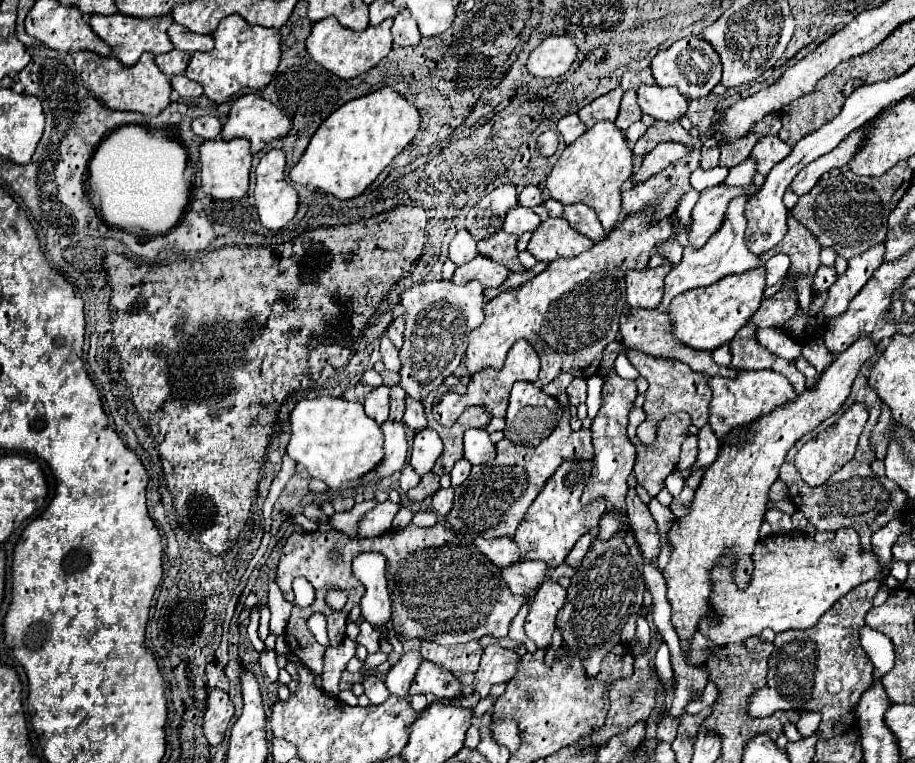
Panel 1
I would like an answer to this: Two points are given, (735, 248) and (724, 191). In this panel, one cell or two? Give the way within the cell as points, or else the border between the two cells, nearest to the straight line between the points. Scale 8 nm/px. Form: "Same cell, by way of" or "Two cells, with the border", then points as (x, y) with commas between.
Two cells, with the border (706, 243), (722, 226), (722, 221), (726, 218), (726, 209), (729, 202), (742, 193), (747, 193), (751, 196)

